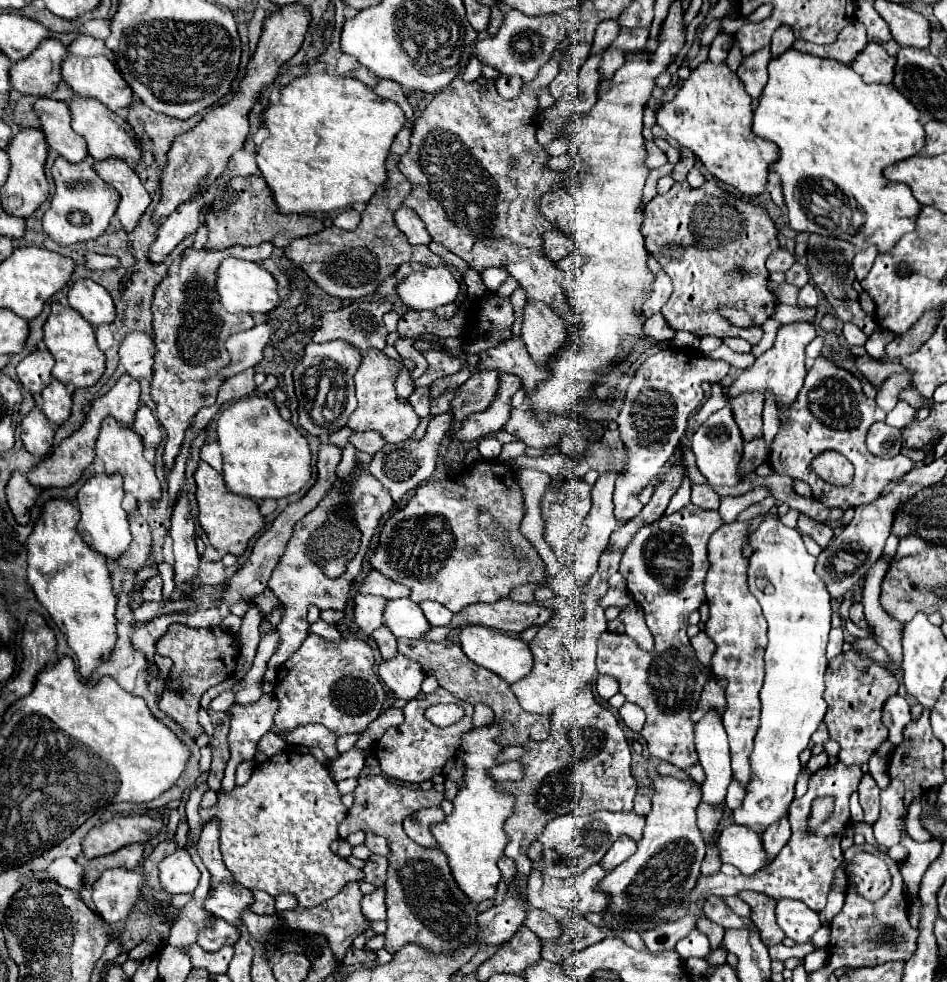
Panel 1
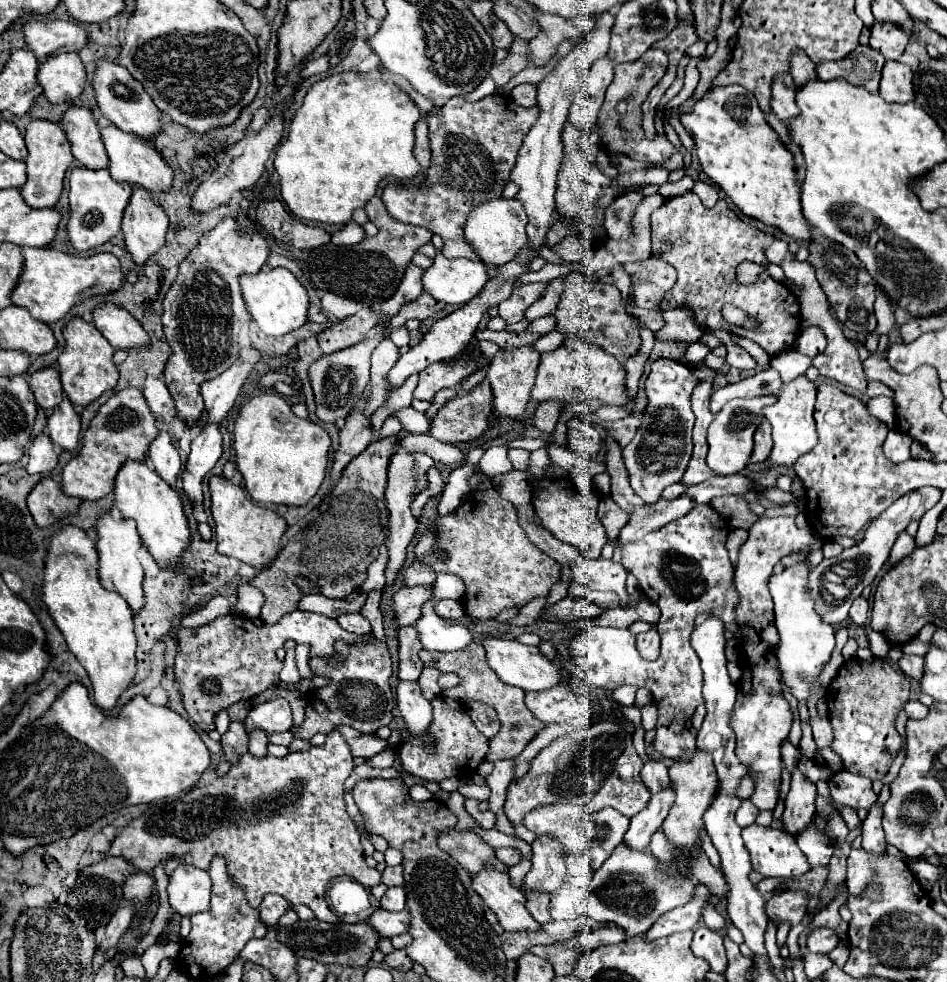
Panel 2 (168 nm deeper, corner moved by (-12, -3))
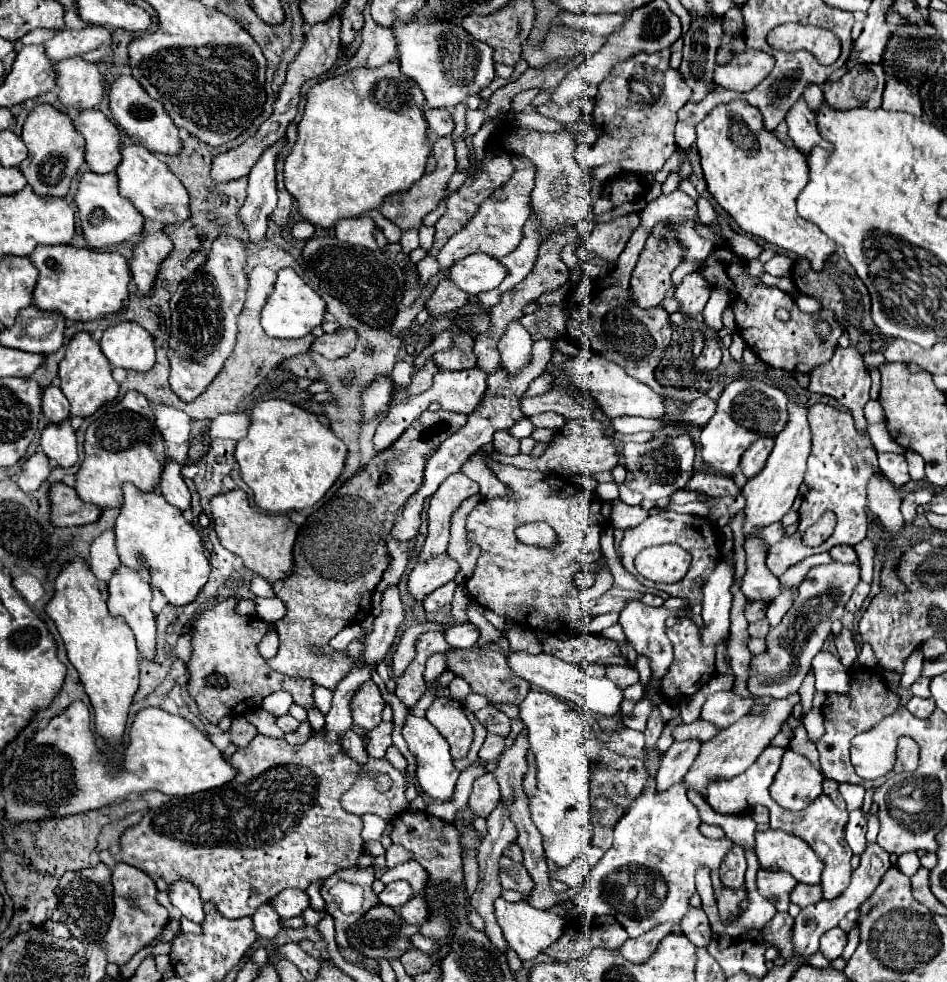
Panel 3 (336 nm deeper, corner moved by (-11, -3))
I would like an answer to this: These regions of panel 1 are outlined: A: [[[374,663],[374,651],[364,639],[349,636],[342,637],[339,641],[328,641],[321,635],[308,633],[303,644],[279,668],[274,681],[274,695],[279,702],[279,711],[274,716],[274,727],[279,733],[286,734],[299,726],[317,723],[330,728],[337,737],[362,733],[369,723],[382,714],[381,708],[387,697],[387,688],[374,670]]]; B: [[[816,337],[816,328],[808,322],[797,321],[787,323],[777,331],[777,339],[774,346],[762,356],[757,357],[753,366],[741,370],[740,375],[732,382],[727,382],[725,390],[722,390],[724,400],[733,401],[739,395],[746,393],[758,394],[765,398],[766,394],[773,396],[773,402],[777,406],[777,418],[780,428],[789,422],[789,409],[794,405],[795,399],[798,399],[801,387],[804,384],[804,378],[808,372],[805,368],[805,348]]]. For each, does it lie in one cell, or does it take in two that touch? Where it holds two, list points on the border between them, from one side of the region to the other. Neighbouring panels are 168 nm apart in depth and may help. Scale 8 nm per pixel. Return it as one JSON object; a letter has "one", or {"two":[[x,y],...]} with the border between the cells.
{"A":"one","B":"one"}

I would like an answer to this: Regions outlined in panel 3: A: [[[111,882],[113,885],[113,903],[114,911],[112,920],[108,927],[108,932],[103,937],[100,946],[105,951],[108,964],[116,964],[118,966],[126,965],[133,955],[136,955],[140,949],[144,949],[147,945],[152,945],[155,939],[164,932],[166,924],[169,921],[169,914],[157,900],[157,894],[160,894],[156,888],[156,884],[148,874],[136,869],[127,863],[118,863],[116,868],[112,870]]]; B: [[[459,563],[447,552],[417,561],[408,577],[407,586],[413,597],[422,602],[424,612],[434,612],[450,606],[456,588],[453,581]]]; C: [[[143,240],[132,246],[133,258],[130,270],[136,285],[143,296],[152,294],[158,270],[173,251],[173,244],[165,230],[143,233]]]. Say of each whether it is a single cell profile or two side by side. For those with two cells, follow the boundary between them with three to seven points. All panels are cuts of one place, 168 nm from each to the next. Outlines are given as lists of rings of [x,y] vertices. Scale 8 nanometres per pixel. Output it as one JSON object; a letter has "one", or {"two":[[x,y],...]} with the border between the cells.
{"A":"one","B":{"two":[[452,581],[449,580],[432,590],[422,601]]},"C":"one"}

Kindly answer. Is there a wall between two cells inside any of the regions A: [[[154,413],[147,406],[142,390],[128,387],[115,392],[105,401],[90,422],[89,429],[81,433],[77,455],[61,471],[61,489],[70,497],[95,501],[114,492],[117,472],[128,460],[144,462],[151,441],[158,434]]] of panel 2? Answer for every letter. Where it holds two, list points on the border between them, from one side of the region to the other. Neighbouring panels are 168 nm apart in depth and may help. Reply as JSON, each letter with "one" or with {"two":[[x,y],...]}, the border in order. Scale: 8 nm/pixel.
{"A":"one"}

